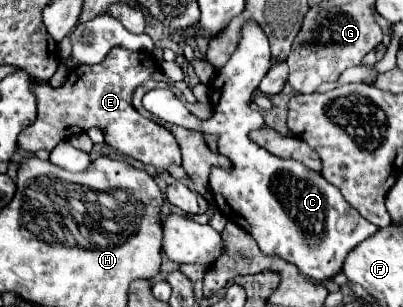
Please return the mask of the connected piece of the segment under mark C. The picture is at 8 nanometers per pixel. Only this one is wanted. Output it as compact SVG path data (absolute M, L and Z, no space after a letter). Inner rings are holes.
M263 30L245 32L229 62L219 68L209 84L213 116L199 120L168 88L156 88L143 96L143 106L153 115L183 128L217 136L219 154L231 160L231 168L215 167L209 175L209 186L219 212L249 232L263 254L279 256L299 268L309 280L325 282L341 272L343 260L351 248L375 234L379 228L369 224L341 192L319 172L307 166L269 154L249 140L249 132L265 125L259 112L251 108L251 94L271 66L271 50Z

